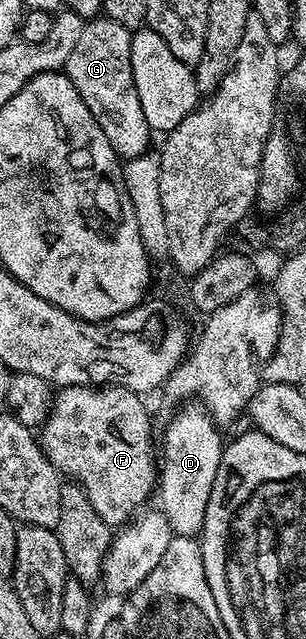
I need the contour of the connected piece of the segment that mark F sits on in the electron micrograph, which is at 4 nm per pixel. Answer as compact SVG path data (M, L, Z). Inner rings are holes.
M108 385L62 387L54 394L51 413L47 417L47 421L42 423L39 428L39 442L41 448L45 456L51 461L53 468L64 476L66 480L79 484L87 493L87 501L91 501L91 506L94 507L95 513L99 513L99 517L103 517L103 521L107 521L110 525L128 524L130 520L142 510L140 507L144 505L145 498L147 498L152 491L154 494L155 484L159 479L159 463L158 460L153 460L153 423L149 420L149 411L145 408L145 403L141 399L144 398L142 398L138 392L128 391L126 387L110 387Z

